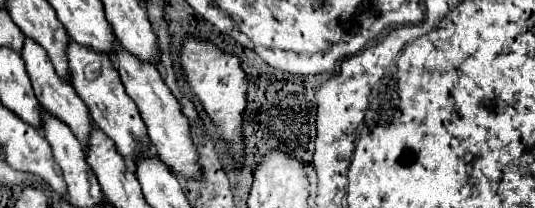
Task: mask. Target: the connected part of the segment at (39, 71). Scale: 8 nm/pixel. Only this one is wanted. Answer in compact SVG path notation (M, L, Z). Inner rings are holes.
M26 38L24 40L24 46L22 46L22 58L26 60L26 70L30 74L30 80L32 80L32 86L34 86L34 92L36 92L36 98L38 102L42 104L42 108L46 108L48 112L52 112L56 118L60 118L64 124L70 126L70 130L76 134L76 138L80 142L86 142L86 134L90 134L90 126L92 126L92 120L90 120L90 112L86 108L86 104L82 102L82 98L78 98L74 86L70 84L70 78L62 78L58 76L58 72L54 70L54 66L50 64L50 58L46 56L46 50Z

